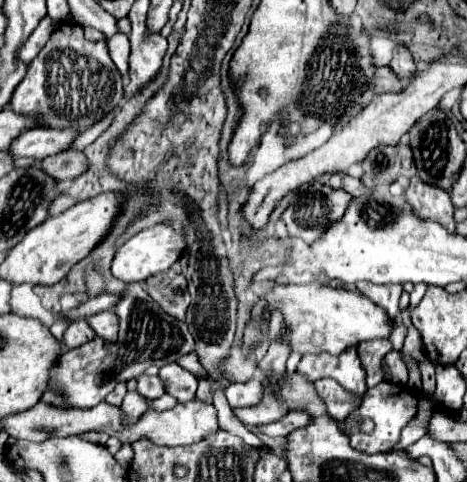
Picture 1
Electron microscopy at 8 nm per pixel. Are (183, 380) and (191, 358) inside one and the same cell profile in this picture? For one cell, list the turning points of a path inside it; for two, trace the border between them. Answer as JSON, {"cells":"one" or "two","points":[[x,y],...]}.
{"cells":"two","points":[[177,362],[181,367],[183,367],[183,369],[186,369],[187,371],[193,373],[193,375],[199,380]]}

